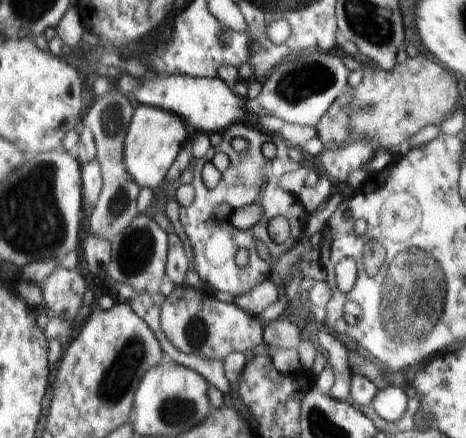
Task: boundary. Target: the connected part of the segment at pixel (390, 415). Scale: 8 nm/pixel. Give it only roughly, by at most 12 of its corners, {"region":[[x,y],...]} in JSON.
{"region":[[377,388],[370,406],[379,418],[397,422],[409,399],[401,388]]}

